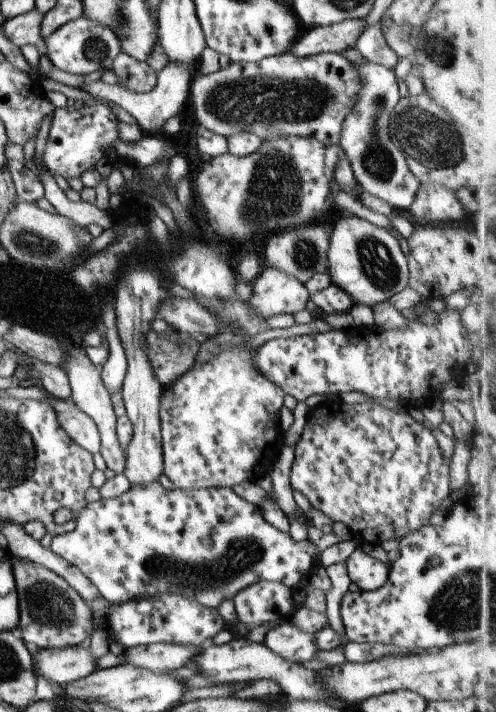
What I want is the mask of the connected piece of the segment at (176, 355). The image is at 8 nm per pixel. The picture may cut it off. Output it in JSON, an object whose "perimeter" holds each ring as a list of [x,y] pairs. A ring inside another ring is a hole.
{"perimeter":[[[151,329],[145,336],[145,354],[161,386],[170,385],[174,380],[177,380],[181,375],[193,368],[201,344],[192,336],[177,331],[156,333]]]}

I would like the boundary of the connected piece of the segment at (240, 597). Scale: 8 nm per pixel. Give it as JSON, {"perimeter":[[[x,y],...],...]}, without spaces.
{"perimeter":[[[257,581],[240,590],[234,597],[238,622],[249,630],[268,622],[283,623],[296,610],[293,590],[287,585],[271,581]]]}

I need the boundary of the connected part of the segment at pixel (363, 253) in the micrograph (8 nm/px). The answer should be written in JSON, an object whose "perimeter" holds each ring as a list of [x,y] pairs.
{"perimeter":[[[356,216],[334,218],[334,228],[327,253],[327,274],[331,282],[358,305],[375,305],[389,301],[409,286],[407,257],[403,254],[396,233],[379,228]]]}

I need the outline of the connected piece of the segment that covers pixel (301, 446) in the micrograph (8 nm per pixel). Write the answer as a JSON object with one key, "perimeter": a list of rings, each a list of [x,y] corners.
{"perimeter":[[[341,402],[331,405],[325,403],[309,410],[304,432],[302,432],[298,443],[295,444],[295,458],[291,464],[289,482],[291,489],[302,493],[315,510],[322,512],[335,522],[345,524],[352,536],[360,539],[361,543],[382,545],[387,540],[400,541],[407,535],[411,535],[412,532],[419,531],[424,525],[428,525],[432,514],[439,510],[444,500],[452,496],[452,488],[450,488],[451,461],[444,459],[441,453],[438,442],[436,442],[432,432],[412,418],[409,413],[388,410],[388,408],[384,408],[380,404],[373,404],[372,402],[364,402],[364,404],[346,404]]]}

